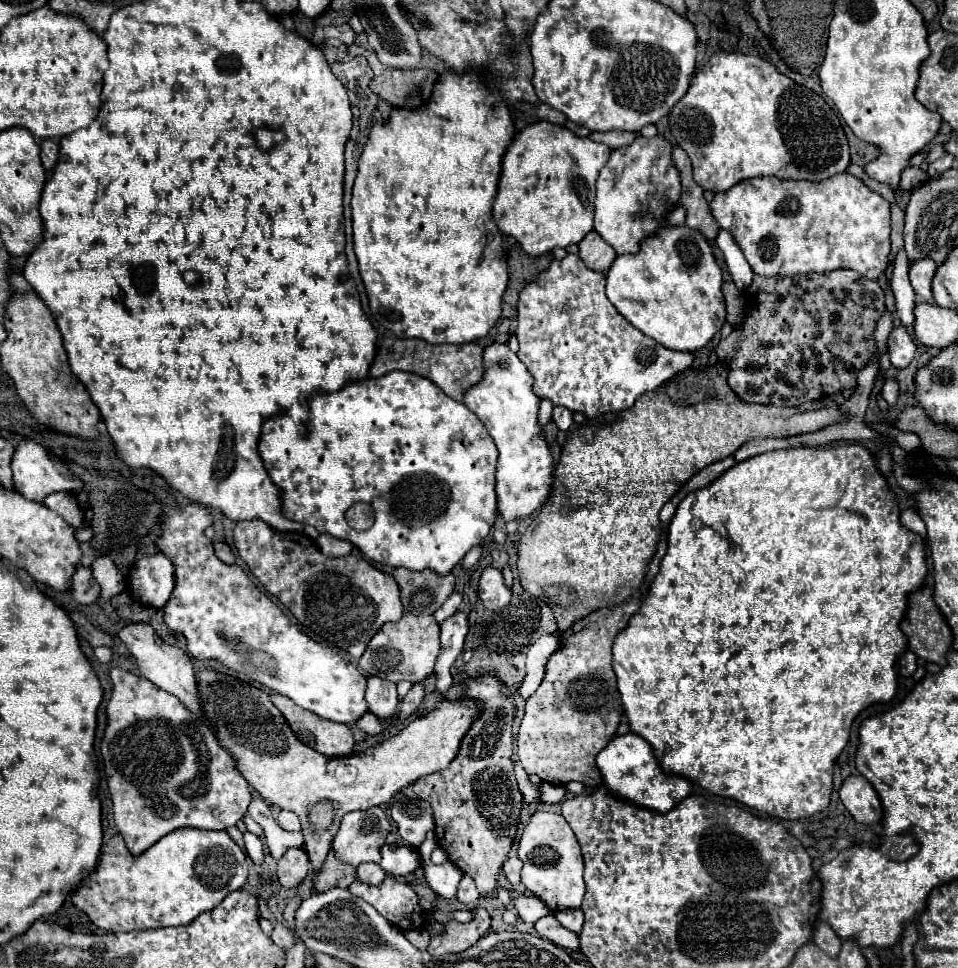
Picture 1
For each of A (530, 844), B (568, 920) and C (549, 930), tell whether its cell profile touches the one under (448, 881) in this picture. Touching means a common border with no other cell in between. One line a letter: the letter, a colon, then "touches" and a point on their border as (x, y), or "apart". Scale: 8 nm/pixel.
A: apart
B: apart
C: apart

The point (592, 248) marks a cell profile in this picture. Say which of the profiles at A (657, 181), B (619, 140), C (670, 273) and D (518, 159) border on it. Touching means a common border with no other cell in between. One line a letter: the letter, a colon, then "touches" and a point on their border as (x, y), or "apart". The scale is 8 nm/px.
A: touches (605, 241)
B: apart
C: touches (611, 264)
D: touches (584, 235)

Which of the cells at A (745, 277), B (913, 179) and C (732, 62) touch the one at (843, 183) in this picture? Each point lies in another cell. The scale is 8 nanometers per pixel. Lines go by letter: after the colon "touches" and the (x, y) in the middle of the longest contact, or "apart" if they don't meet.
A: touches (739, 249)
B: apart
C: touches (780, 178)

